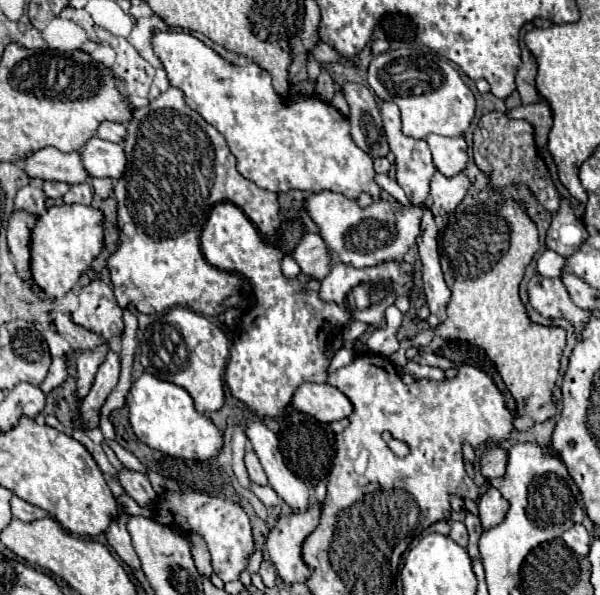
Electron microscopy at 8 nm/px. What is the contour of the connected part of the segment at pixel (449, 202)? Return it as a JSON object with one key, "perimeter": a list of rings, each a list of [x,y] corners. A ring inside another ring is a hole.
{"perimeter":[[[440,172],[434,174],[432,182],[430,182],[430,210],[434,216],[440,214],[448,214],[454,212],[456,206],[460,204],[460,200],[466,196],[468,190],[468,178],[464,172],[446,178]]]}

